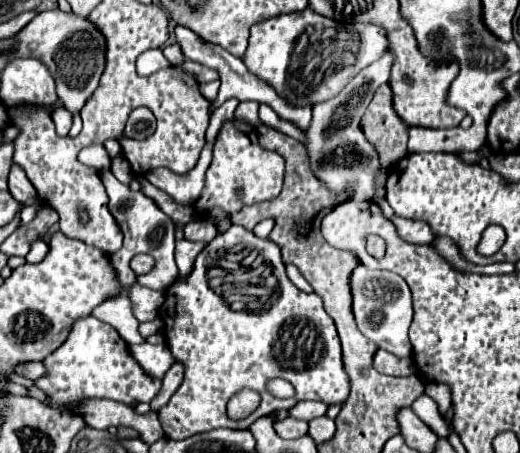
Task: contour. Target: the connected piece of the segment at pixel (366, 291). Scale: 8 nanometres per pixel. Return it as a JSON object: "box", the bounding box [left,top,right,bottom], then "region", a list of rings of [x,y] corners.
{"box":[350,265,412,358],"region":[[[356,265],[350,273],[350,293],[352,293],[352,313],[362,335],[386,351],[403,358],[412,355],[412,345],[408,339],[408,327],[412,321],[412,297],[406,281],[396,273],[372,271],[364,265]]]}

